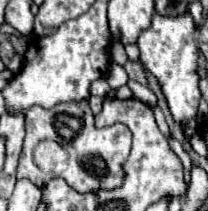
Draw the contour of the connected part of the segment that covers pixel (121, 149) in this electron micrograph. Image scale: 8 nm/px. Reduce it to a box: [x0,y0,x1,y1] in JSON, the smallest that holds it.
[17,101,131,193]

